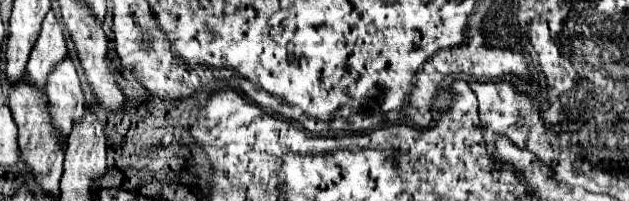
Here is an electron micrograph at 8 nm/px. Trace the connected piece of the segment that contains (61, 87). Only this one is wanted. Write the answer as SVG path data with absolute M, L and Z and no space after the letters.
M71 56L59 60L59 64L53 68L53 74L47 76L45 90L51 104L53 122L57 130L67 136L73 128L73 122L85 112L85 96Z

